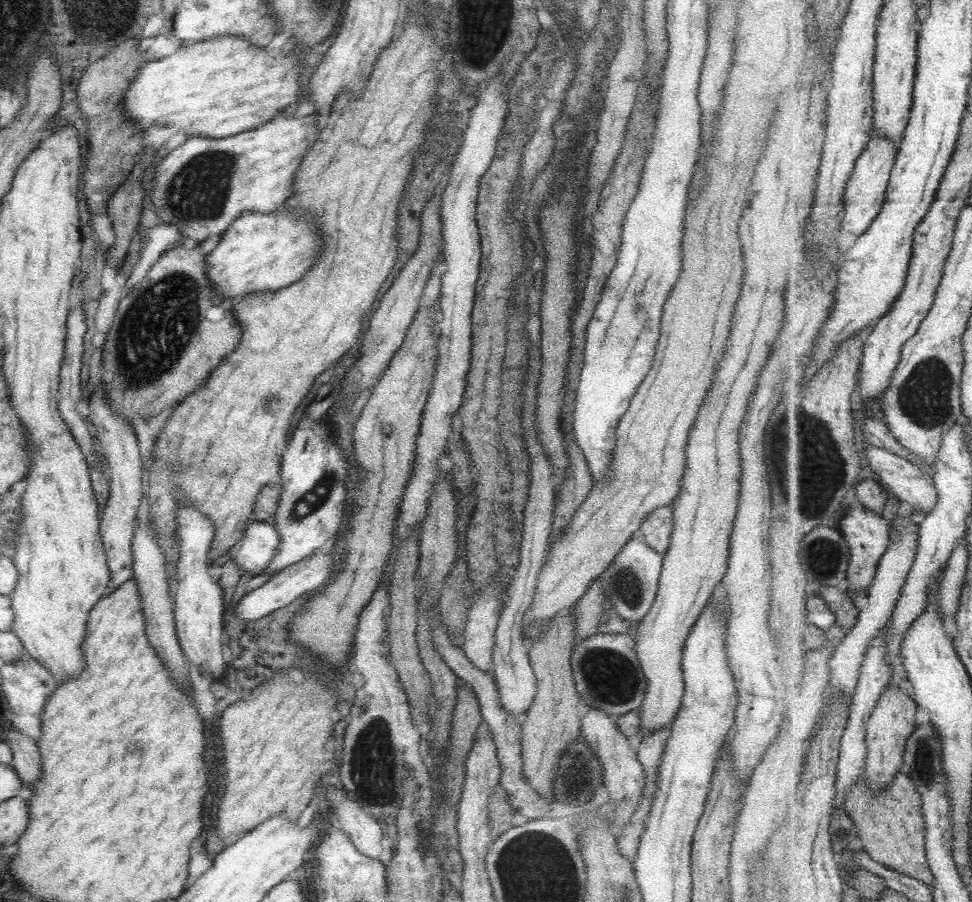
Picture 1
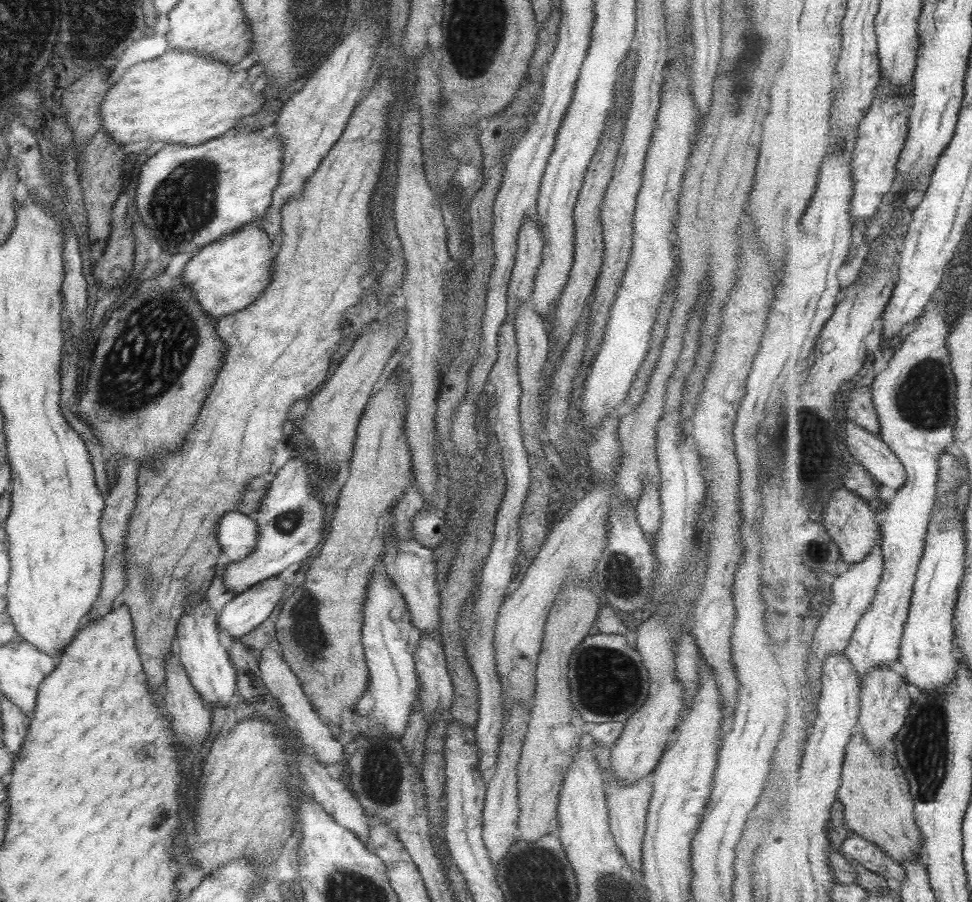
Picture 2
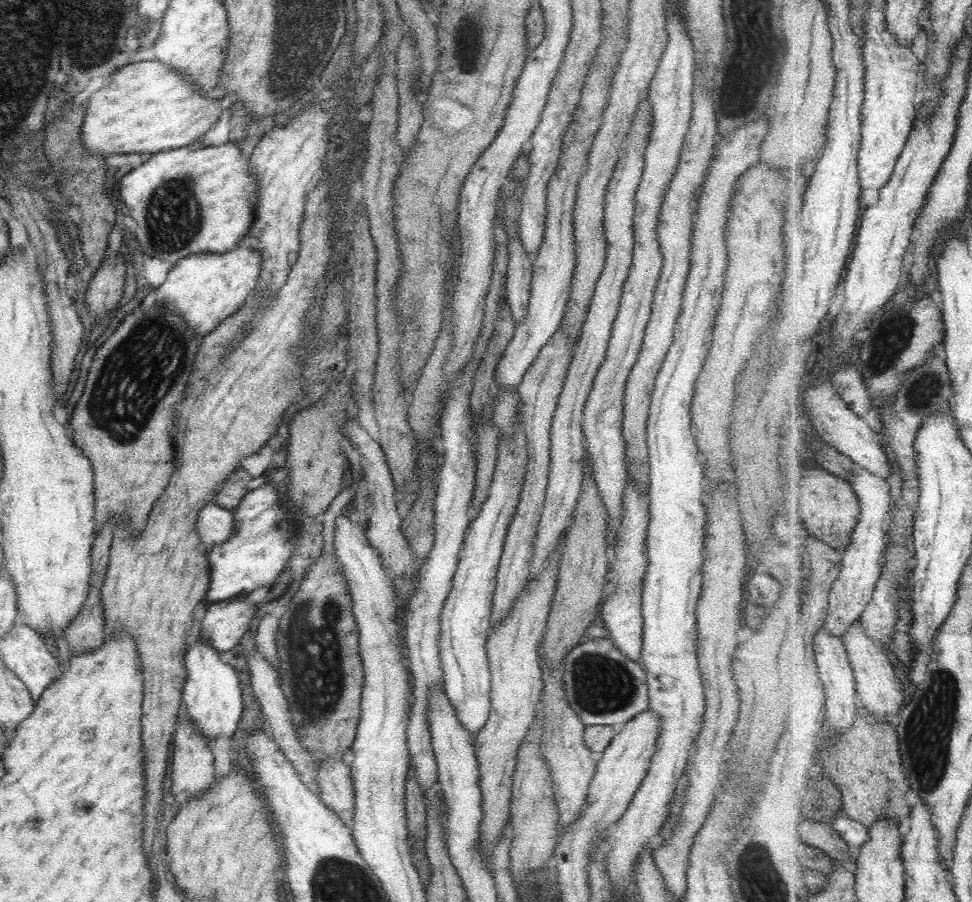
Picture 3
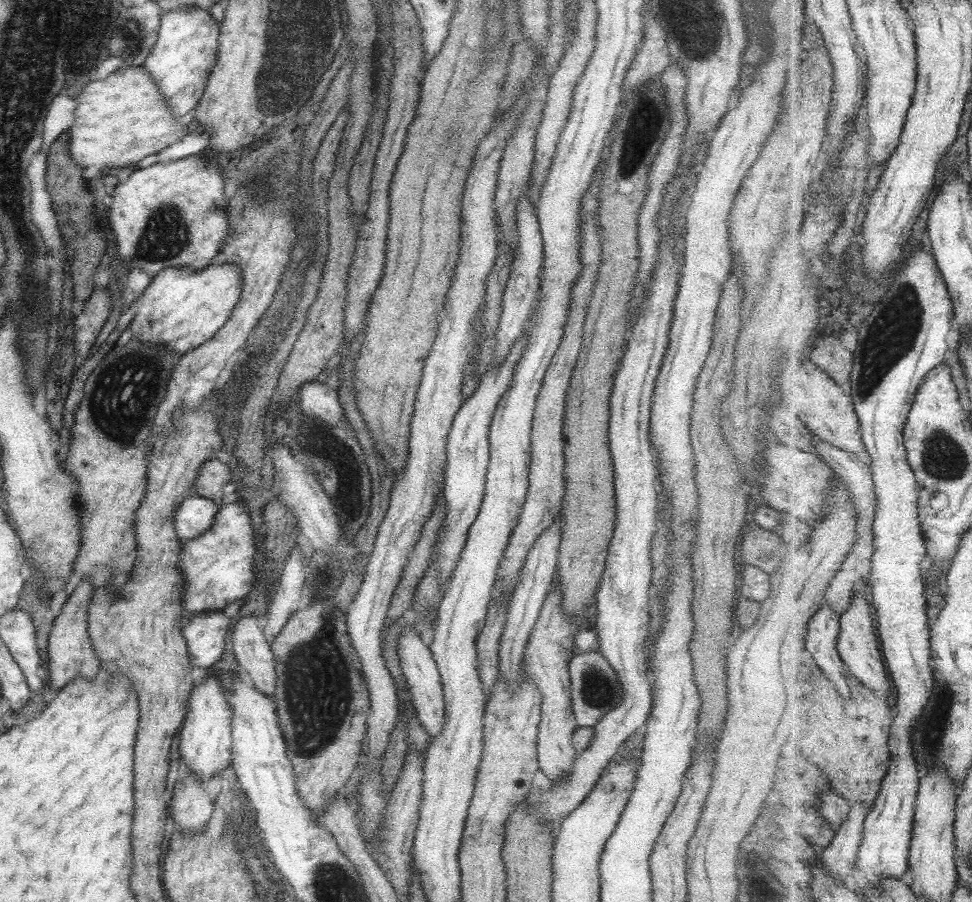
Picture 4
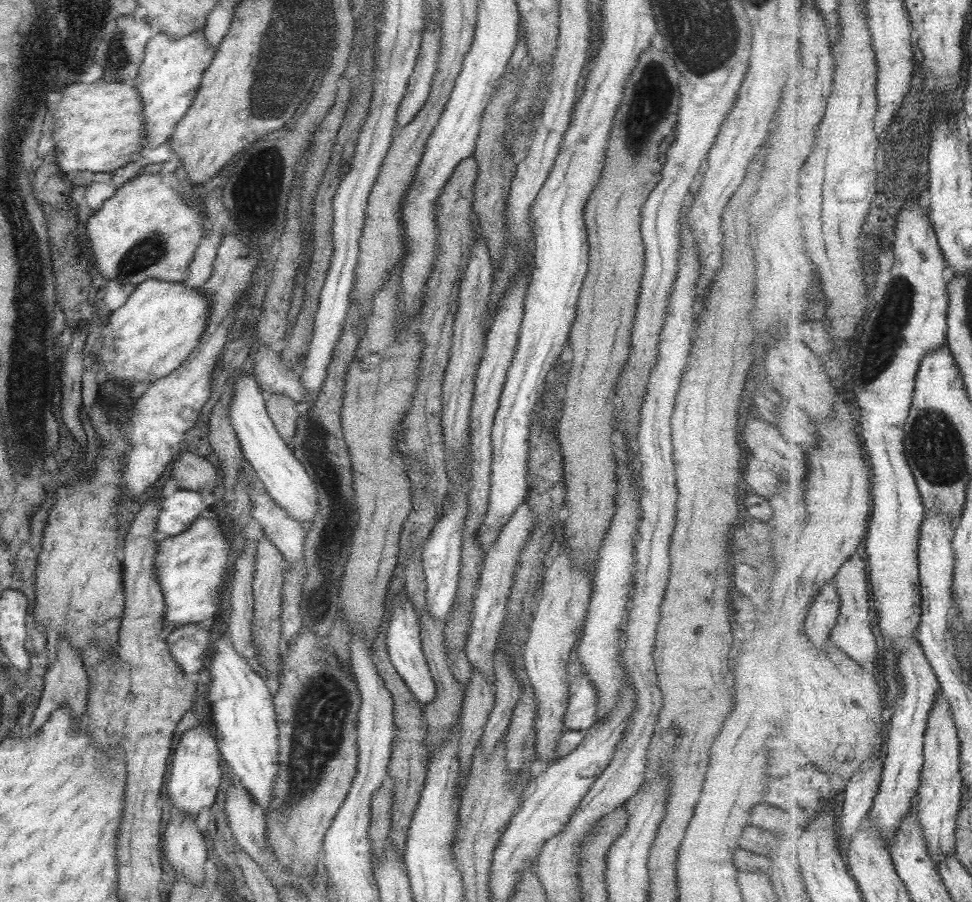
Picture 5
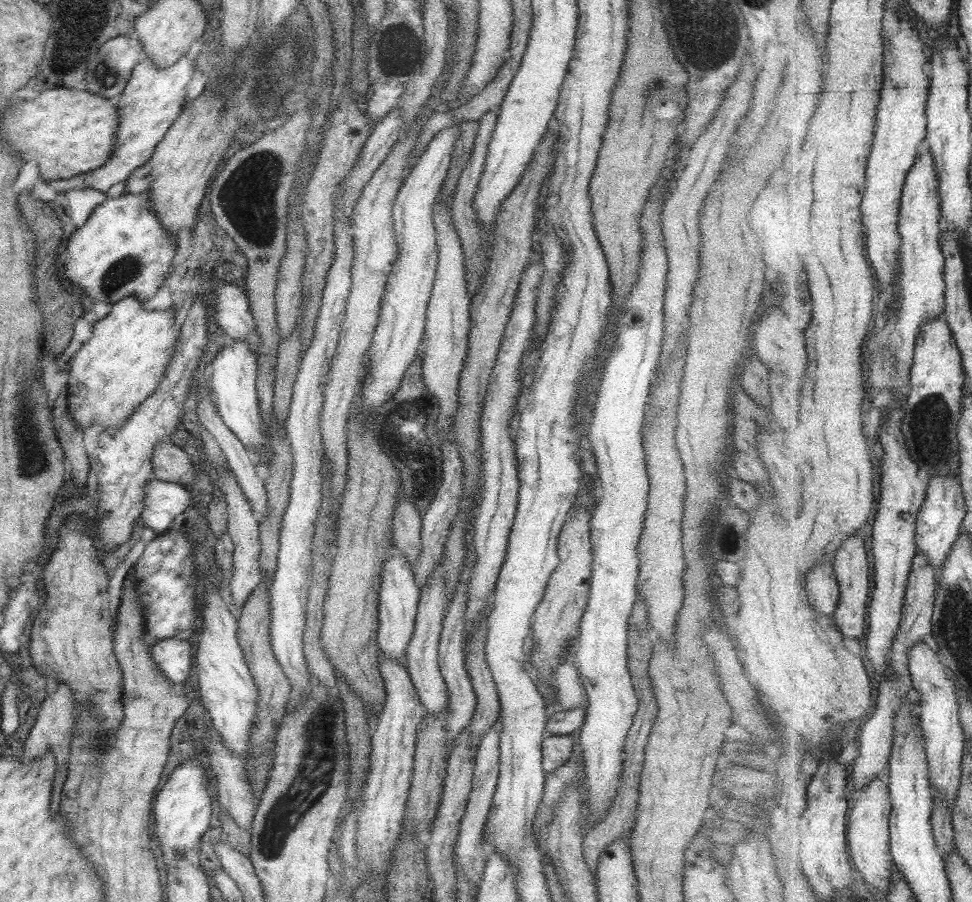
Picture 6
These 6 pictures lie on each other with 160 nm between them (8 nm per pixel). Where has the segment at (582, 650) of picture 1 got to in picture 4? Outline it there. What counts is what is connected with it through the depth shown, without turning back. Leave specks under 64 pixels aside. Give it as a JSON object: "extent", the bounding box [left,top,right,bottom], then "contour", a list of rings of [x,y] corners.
{"extent":[567,649,621,752],"contour":[[[596,649],[585,654],[571,656],[567,662],[567,674],[569,678],[570,708],[574,716],[577,730],[573,732],[571,743],[573,750],[581,752],[589,746],[593,738],[593,726],[617,704],[621,702],[621,687],[617,681],[617,675],[609,663],[599,654]]]}

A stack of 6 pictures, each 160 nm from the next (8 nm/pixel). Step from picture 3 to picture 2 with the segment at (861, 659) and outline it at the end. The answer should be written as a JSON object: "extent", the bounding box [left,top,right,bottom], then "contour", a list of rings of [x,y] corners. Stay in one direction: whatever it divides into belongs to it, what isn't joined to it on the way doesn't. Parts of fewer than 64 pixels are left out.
{"extent":[859,666,913,751],"contour":[[[889,666],[871,670],[863,680],[859,728],[869,740],[869,744],[878,751],[892,748],[897,734],[903,730],[903,726],[908,721],[909,710],[913,702],[907,692],[907,684],[906,678],[893,672]]]}

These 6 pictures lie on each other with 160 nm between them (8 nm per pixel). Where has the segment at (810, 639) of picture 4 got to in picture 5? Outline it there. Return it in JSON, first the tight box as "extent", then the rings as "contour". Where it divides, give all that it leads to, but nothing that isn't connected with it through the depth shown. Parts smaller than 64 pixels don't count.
{"extent":[805,583,840,649],"contour":[[[831,583],[824,584],[808,612],[805,632],[817,648],[824,649],[840,617],[840,594]]]}

